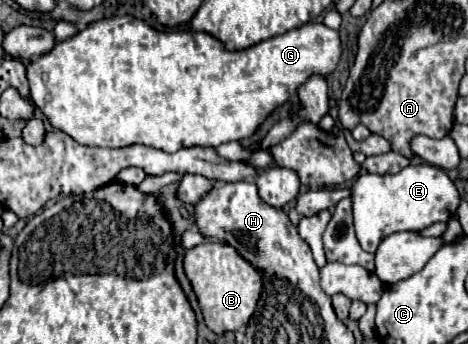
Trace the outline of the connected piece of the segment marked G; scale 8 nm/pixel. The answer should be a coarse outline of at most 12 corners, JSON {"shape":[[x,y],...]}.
{"shape":[[134,16],[28,64],[82,146],[252,136],[340,34],[306,22],[230,52]]}

